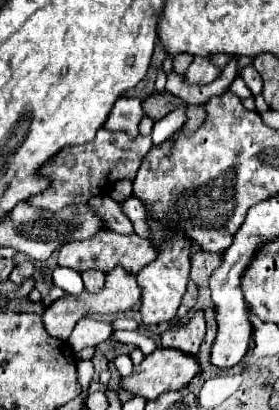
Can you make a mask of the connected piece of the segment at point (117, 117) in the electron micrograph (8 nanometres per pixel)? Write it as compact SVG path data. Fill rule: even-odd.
M121 96L117 98L117 102L113 104L113 110L109 112L109 118L105 120L105 130L123 130L129 136L137 134L137 124L143 118L143 108L141 108L141 100L139 98L127 98Z

